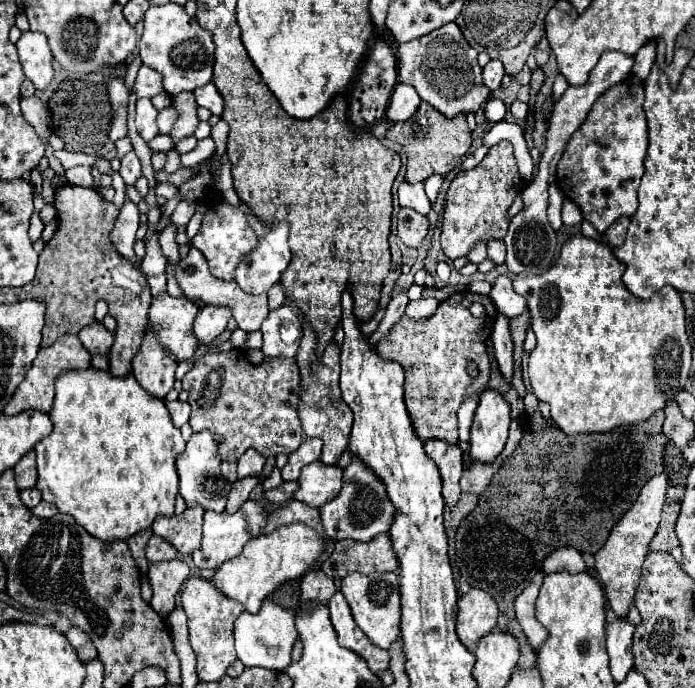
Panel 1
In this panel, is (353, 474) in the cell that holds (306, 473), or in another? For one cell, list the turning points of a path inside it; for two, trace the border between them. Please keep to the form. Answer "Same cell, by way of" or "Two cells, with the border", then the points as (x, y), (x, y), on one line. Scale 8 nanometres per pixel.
Two cells, with the border (318, 508), (319, 506), (322, 506), (325, 502), (329, 502), (329, 500), (336, 498), (337, 494), (339, 494), (339, 492), (341, 491), (342, 469)

